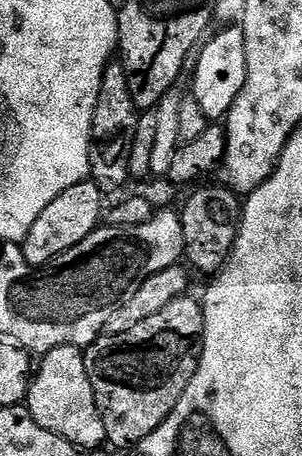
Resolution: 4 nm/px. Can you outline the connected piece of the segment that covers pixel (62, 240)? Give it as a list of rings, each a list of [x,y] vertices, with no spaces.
[[[91,179],[75,183],[75,187],[67,187],[67,191],[63,191],[63,195],[53,200],[43,211],[43,215],[35,219],[31,231],[27,231],[24,241],[20,242],[26,266],[36,267],[51,263],[59,255],[71,251],[71,247],[83,243],[83,239],[87,239],[87,235],[94,233],[102,224],[101,200],[101,189]]]

